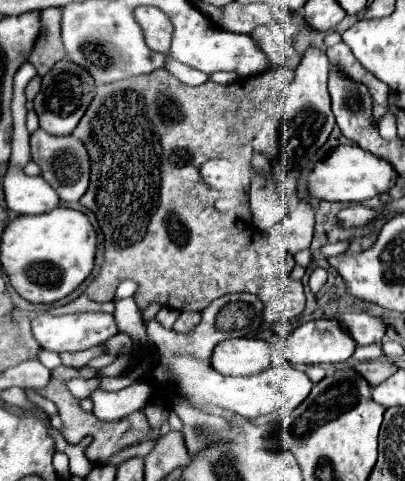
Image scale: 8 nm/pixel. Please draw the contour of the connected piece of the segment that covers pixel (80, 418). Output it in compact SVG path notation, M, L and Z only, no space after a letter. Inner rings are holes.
M58 366L52 370L52 376L50 376L50 382L46 388L42 390L34 390L38 392L40 396L46 396L48 400L56 402L58 406L58 412L60 412L60 418L62 418L62 424L64 424L64 438L70 442L70 444L82 444L84 446L84 456L94 464L94 462L104 462L108 460L112 454L120 452L122 448L130 446L130 444L138 444L150 430L150 424L144 416L142 410L136 410L120 420L114 420L114 422L104 422L104 420L98 420L92 412L84 412L80 408L80 400L74 398L68 388L66 388L66 380L70 378L98 378L98 370L96 368L68 368L68 366Z

